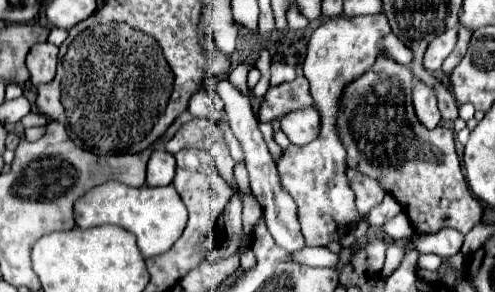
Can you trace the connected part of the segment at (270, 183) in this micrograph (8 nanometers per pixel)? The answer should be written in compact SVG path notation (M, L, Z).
M217 78L217 92L225 102L227 120L231 124L231 130L233 130L235 138L239 140L239 144L243 148L245 166L247 166L249 180L251 180L251 192L255 194L257 202L261 204L261 208L265 212L267 230L271 232L275 244L285 248L289 254L295 254L295 252L303 250L305 248L305 238L301 234L301 226L299 226L299 220L297 220L297 204L281 186L277 164L275 164L275 160L273 160L273 156L271 156L271 152L269 152L261 132L259 132L259 122L257 122L257 118L253 114L251 100L247 96L243 96L227 78Z

